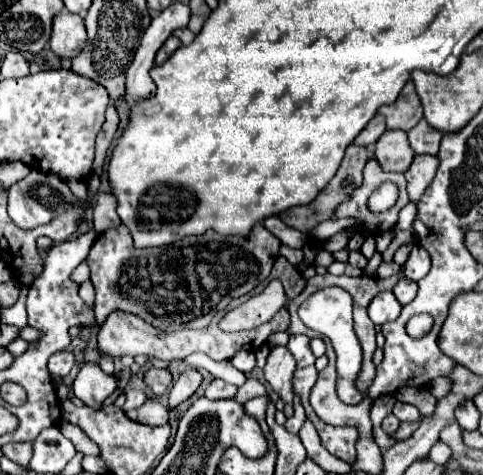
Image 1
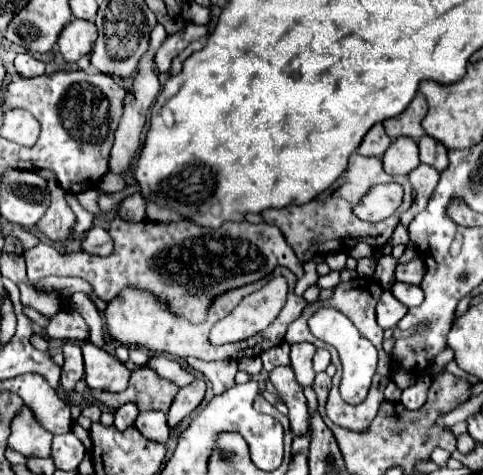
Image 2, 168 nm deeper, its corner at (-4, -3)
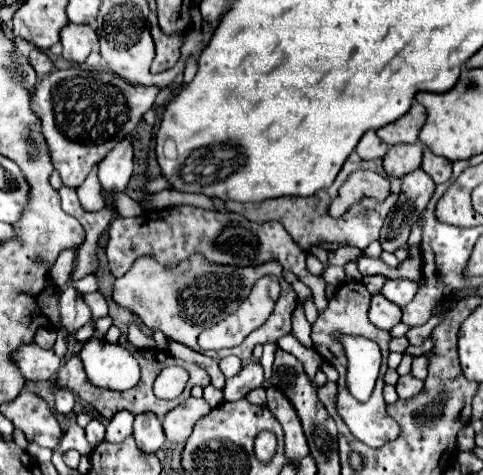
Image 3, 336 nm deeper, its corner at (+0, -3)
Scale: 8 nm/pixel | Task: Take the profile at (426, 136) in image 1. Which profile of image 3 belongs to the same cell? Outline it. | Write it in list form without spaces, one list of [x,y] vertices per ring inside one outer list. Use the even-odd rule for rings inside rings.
[[[429,148],[423,150],[423,162],[421,168],[433,178],[435,184],[447,182],[451,178],[451,162],[443,156],[435,156],[429,152]]]

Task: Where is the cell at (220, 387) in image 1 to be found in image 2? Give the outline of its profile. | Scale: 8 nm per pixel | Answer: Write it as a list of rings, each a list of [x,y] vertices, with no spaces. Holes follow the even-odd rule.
[[[187,358],[187,364],[191,364],[195,370],[199,370],[201,374],[205,374],[209,378],[215,394],[223,394],[227,388],[231,388],[235,384],[235,374],[237,374],[237,362],[235,360],[203,362],[197,358]]]

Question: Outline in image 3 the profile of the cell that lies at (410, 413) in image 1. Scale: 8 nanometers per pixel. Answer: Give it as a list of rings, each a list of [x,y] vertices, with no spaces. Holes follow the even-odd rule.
[[[411,374],[401,376],[399,382],[397,382],[397,394],[399,394],[401,400],[413,398],[413,396],[417,396],[421,390],[423,390],[423,382],[417,380],[417,378],[413,378]]]

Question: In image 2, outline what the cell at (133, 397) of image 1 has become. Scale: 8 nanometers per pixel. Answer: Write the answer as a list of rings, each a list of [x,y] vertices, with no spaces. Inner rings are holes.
[[[131,402],[131,404],[125,404],[125,406],[121,406],[121,408],[117,408],[117,410],[115,410],[115,424],[113,424],[113,426],[115,426],[117,430],[125,432],[129,426],[133,426],[137,414],[139,414],[139,410],[135,408],[133,402]]]

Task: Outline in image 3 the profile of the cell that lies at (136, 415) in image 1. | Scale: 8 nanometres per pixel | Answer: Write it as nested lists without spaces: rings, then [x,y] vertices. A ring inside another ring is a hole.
[[[153,412],[137,414],[133,426],[133,438],[143,452],[147,454],[157,452],[165,444],[165,432],[159,418]]]

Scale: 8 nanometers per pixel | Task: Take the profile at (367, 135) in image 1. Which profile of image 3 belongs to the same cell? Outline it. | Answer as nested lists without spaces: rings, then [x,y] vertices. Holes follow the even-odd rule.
[[[369,130],[363,134],[363,138],[359,140],[355,152],[363,158],[363,160],[373,160],[373,158],[381,158],[387,152],[387,144],[383,144],[379,140],[379,136],[375,134],[375,130]]]

